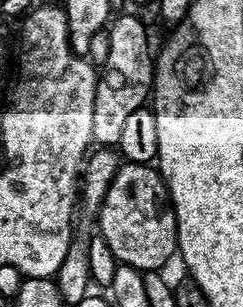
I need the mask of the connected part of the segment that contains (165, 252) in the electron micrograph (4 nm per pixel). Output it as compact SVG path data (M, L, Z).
M131 161L122 163L107 190L97 221L99 221L99 236L107 242L116 263L135 267L142 272L159 270L165 267L163 265L171 258L173 260L178 251L176 218L170 206L170 191L154 165L137 164Z

